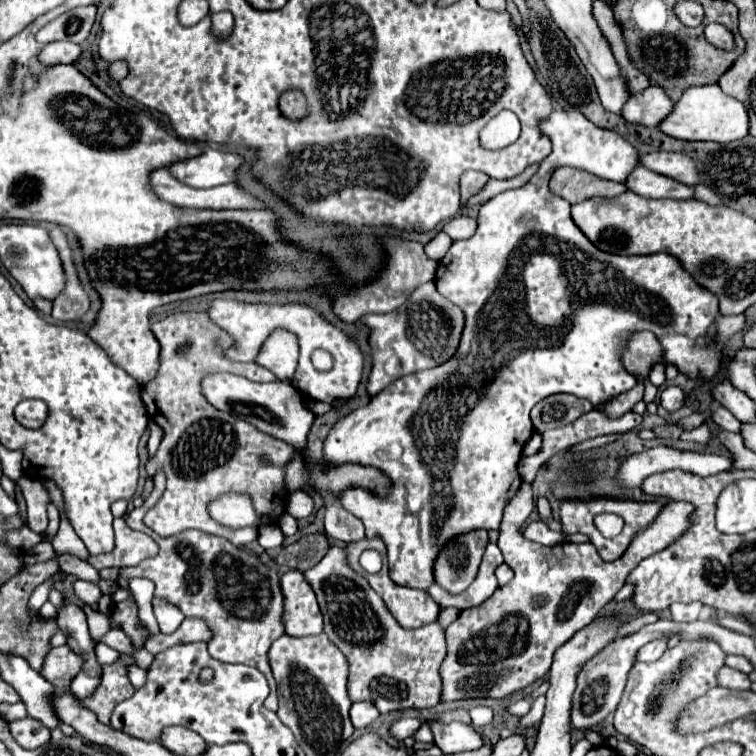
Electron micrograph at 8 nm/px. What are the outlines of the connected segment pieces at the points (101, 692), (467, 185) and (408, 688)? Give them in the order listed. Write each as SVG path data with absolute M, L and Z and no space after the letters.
M123 655L115 665L103 665L103 681L97 687L97 693L83 701L83 705L87 705L87 709L91 709L101 723L107 723L115 705L131 697L135 691L127 677L129 663L133 663L133 659L129 655Z
M467 171L463 173L463 177L459 181L459 189L461 195L461 203L465 203L467 199L475 193L478 193L485 183L487 183L487 175L481 171Z
M329 547L327 555L311 571L305 571L305 577L325 617L323 631L349 661L347 689L351 701L371 701L379 713L429 709L439 703L439 665L445 657L445 633L439 623L415 631L403 629L367 579L351 569L343 547Z

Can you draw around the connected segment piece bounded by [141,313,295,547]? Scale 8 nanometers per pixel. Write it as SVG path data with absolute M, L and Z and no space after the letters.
M173 313L169 317L153 323L151 329L155 333L157 341L161 343L161 367L159 367L157 377L141 389L141 397L149 411L149 417L153 417L163 427L165 435L163 435L157 455L147 461L145 469L151 475L155 475L159 469L163 469L167 475L167 491L157 501L157 505L143 517L143 523L161 537L171 537L171 535L183 533L187 529L201 529L201 531L213 533L217 537L223 537L237 547L243 547L255 539L259 527L251 525L251 527L243 527L243 529L223 529L223 525L215 525L215 521L211 521L211 517L207 517L209 501L215 499L219 493L225 493L227 489L235 489L235 487L247 489L251 493L251 497L255 497L257 515L267 517L271 523L275 523L281 517L281 513L285 511L285 503L287 503L285 467L291 463L295 449L291 449L291 445L287 445L267 433L261 433L251 423L215 409L201 393L201 381L203 381L203 377L207 377L211 373L219 373L219 371L241 375L241 377L245 377L249 381L257 381L257 383L277 381L277 377L269 369L265 369L257 363L235 363L235 361L221 357L221 349L231 347L233 337L227 335L219 325L215 325L207 313Z

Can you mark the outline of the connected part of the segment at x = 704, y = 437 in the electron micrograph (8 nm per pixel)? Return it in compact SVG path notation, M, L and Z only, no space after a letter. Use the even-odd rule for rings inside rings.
M703 423L701 427L697 427L693 431L683 431L681 441L693 441L693 443L701 443L701 445L711 445L711 441L713 441L711 427L707 423Z

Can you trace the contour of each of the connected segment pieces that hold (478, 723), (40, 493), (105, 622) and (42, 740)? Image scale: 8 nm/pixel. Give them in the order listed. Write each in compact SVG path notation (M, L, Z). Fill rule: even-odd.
M475 707L469 711L471 715L471 725L473 727L483 727L493 719L493 711L489 707Z
M22 475L17 481L26 504L26 525L36 533L43 534L47 529L47 489L38 478Z
M87 604L83 606L83 611L85 615L87 615L87 623L89 623L89 633L91 633L91 637L93 637L95 641L99 641L99 639L111 629L111 625L109 625L111 619L109 619L109 615L99 613L99 611L93 611Z
M25 717L25 719L17 719L9 723L9 731L13 735L13 739L23 747L23 749L37 749L39 745L45 745L51 735L49 729L41 723L35 721L33 717Z

